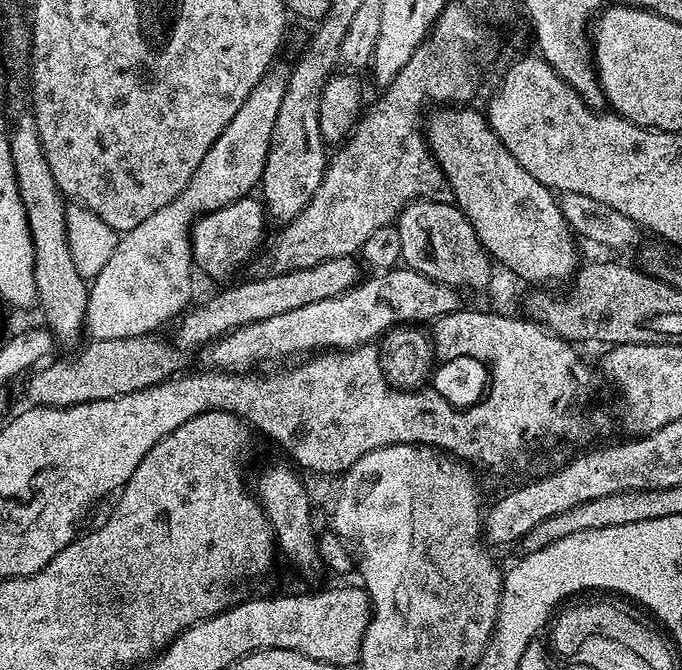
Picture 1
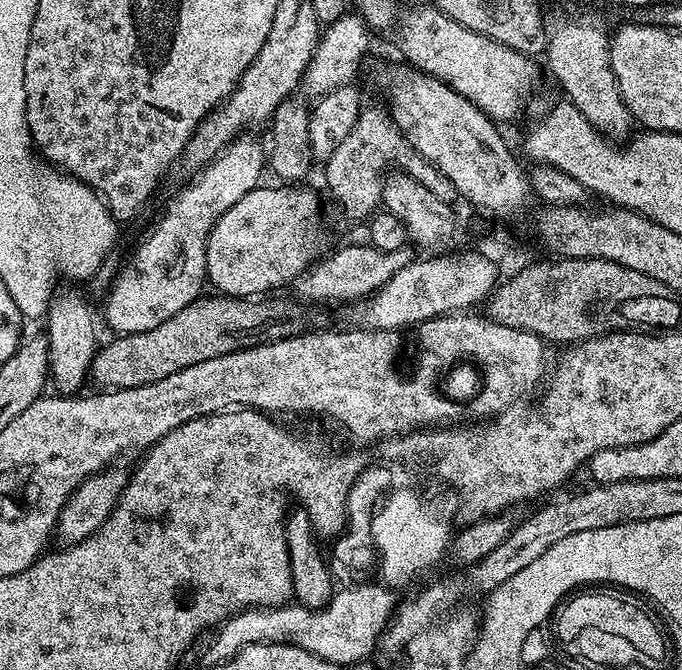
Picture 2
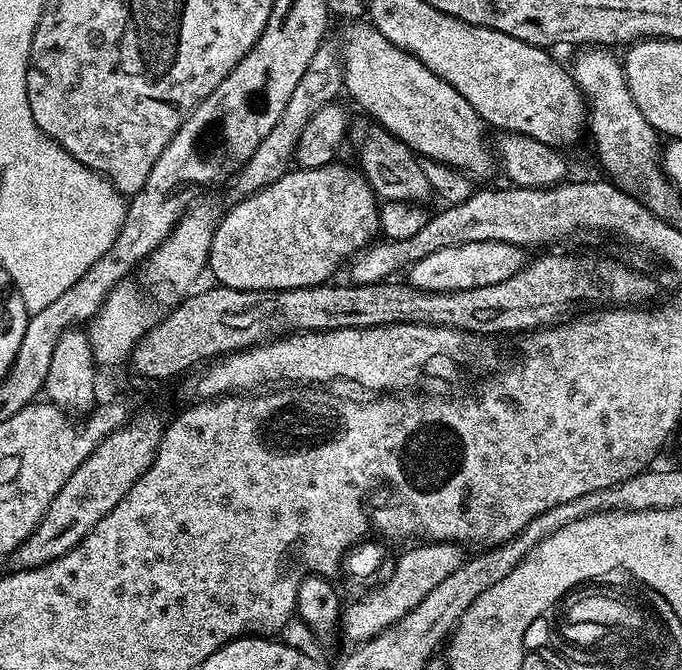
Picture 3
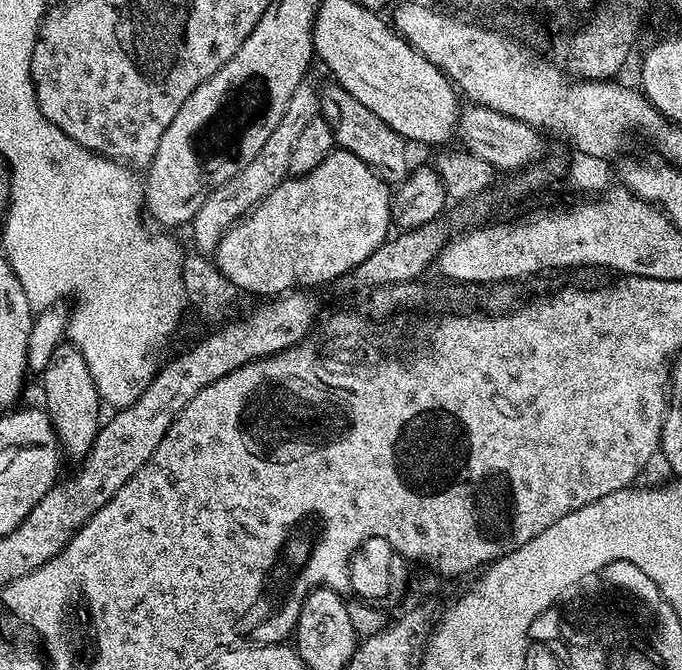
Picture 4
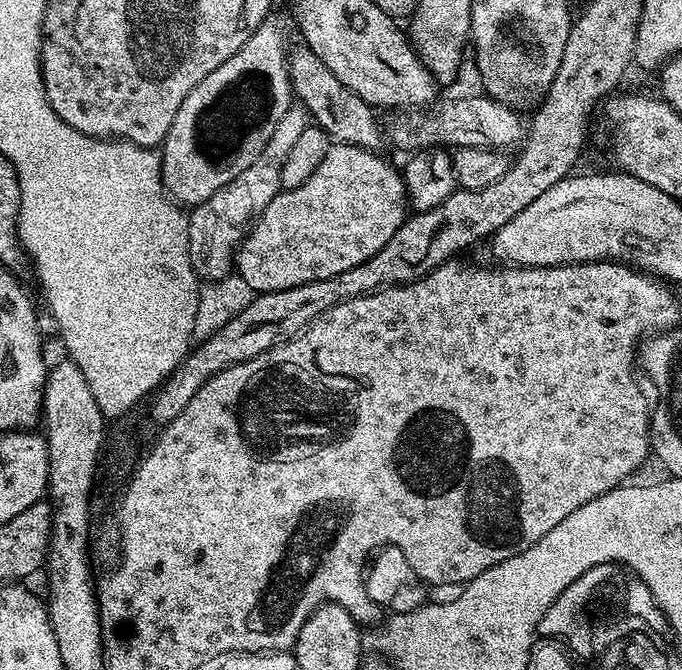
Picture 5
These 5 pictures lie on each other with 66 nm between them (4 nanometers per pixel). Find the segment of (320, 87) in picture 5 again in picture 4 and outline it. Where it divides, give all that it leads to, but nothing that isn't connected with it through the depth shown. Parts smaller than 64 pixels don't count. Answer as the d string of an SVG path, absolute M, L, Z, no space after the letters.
M328 82L325 88L319 89L320 94L320 115L327 120L332 127L332 133L337 145L343 151L354 154L366 162L374 171L384 179L384 183L389 186L399 186L407 179L410 171L408 164L408 148L403 136L399 136L374 110L366 110L354 94L347 92L344 87L335 82Z

